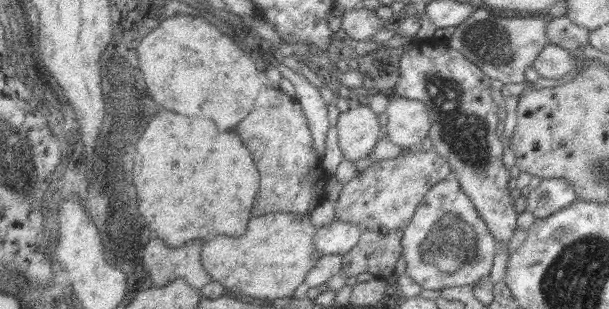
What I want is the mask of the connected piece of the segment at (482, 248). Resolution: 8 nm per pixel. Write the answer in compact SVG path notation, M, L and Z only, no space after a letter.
M450 174L435 184L419 203L409 225L402 231L401 246L407 264L404 275L409 276L422 290L443 291L457 286L473 286L481 278L489 276L498 245L471 200L462 192L456 176Z

